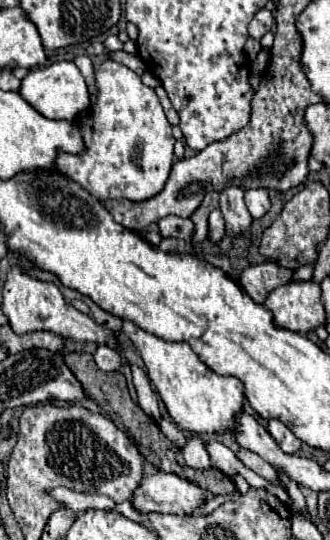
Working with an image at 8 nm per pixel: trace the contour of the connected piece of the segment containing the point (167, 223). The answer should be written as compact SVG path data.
M170 215L170 217L164 217L158 221L158 229L160 229L162 237L180 237L186 241L186 239L190 239L194 225L190 219Z

